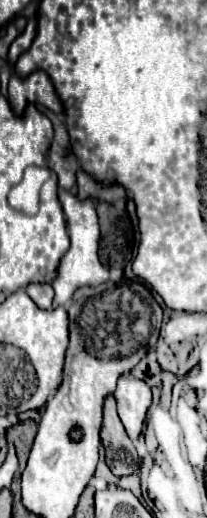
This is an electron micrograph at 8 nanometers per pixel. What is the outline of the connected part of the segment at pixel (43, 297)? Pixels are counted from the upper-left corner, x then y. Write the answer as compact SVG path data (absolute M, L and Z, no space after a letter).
M31 283L27 287L27 295L41 305L41 309L49 309L51 301L53 301L53 287L49 283Z

